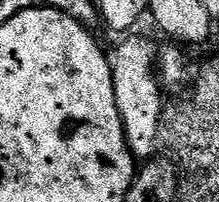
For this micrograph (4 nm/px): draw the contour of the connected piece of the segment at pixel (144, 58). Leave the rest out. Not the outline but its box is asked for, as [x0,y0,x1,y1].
[110,35,165,162]

